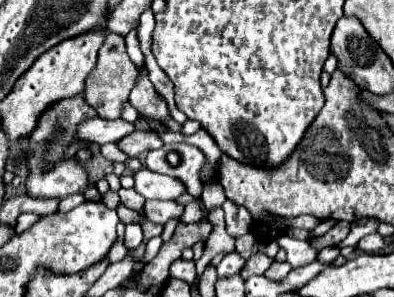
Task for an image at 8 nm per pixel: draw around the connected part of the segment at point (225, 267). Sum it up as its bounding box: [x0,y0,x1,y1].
[217,252,245,278]

